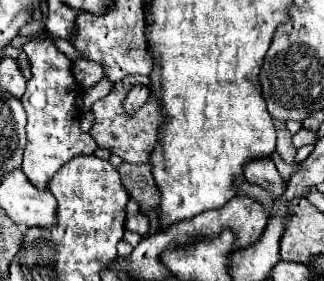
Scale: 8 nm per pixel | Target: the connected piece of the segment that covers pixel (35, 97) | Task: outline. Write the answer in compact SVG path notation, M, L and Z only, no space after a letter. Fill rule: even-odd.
M36 40L22 46L28 56L32 78L28 80L26 92L22 96L22 106L28 114L28 144L24 148L22 172L38 186L40 190L48 190L50 178L58 174L58 170L76 156L90 156L96 152L98 144L90 134L80 130L80 112L76 108L76 96L82 88L74 82L72 76L72 61L66 56L60 56L56 46L50 40Z

